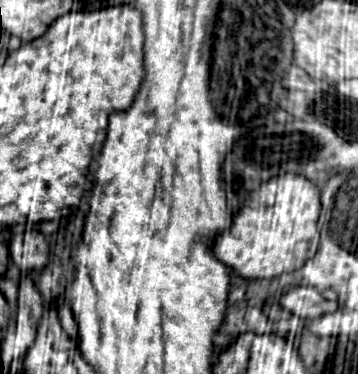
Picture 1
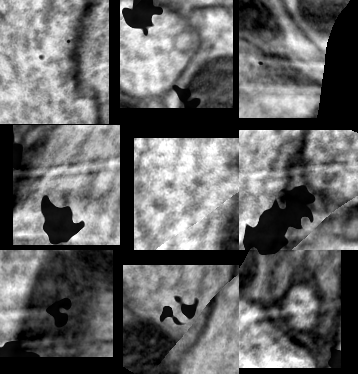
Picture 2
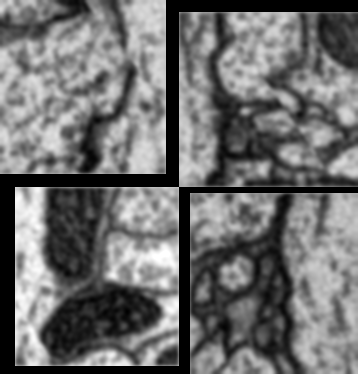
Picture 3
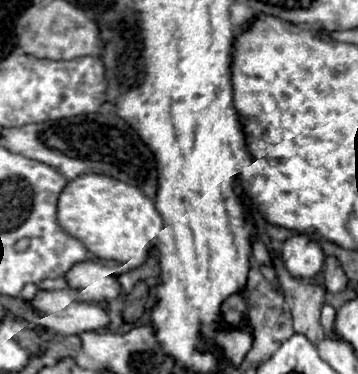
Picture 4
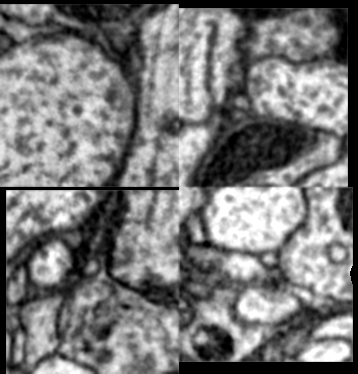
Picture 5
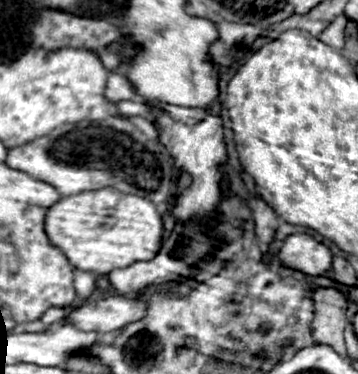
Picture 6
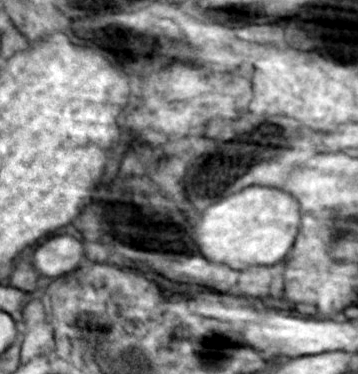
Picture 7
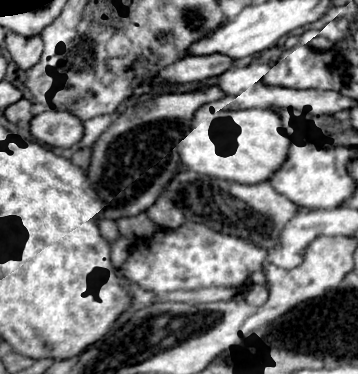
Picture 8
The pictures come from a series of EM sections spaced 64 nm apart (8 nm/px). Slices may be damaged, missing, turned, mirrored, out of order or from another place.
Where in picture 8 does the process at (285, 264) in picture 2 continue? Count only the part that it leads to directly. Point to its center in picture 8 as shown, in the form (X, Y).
(19, 113)

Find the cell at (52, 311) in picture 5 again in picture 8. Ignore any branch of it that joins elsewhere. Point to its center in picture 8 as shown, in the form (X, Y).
(27, 50)

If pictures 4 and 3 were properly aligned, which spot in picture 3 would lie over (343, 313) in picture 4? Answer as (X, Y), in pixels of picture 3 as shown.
(198, 329)

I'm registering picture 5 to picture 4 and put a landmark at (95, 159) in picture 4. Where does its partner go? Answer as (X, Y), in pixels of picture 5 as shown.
(265, 167)

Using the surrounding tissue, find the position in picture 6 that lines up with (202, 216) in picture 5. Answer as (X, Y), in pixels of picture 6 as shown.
(160, 230)

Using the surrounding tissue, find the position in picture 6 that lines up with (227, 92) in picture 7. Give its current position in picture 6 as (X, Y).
(133, 91)

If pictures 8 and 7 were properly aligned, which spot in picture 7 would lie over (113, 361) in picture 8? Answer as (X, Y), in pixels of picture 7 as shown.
(95, 28)

